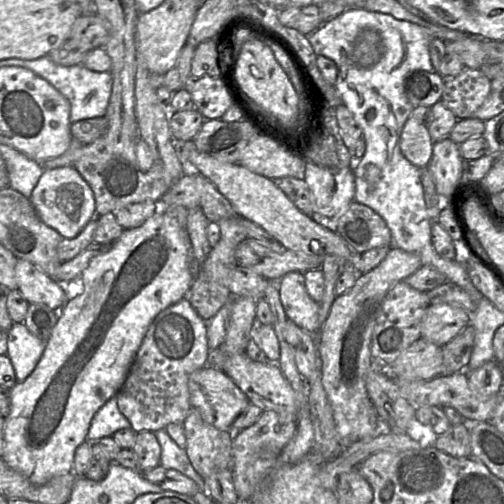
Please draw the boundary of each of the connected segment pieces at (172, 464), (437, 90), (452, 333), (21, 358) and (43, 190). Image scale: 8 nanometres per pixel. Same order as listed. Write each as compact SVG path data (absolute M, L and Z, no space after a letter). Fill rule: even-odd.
M166 428L153 432L161 447L160 465L179 471L197 483L201 491L205 492L204 479L192 466L186 449L180 448L169 436Z
M415 70L407 74L403 88L407 100L414 108L431 107L441 99L444 81L436 71Z
M449 304L430 305L422 321L421 339L443 347L470 324L470 313Z
M13 323L8 333L7 355L14 367L18 382L34 371L44 350L45 342L34 336L24 323Z
M73 166L44 169L32 191L30 201L39 218L56 230L63 238L75 238L96 216L94 193Z

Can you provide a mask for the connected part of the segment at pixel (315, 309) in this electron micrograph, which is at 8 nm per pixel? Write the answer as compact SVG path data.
M289 272L279 283L280 300L288 319L310 334L322 328L320 303L307 292L304 273Z

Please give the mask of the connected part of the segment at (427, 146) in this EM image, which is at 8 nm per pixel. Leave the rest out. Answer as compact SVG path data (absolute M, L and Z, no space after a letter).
M410 116L400 134L400 150L404 157L418 168L425 168L432 158L433 143L427 127Z

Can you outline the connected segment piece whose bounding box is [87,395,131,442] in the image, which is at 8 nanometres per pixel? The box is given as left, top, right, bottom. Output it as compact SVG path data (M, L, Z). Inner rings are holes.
M116 395L109 399L95 414L87 433L87 440L95 442L110 437L116 431L131 428L128 419L120 412Z

